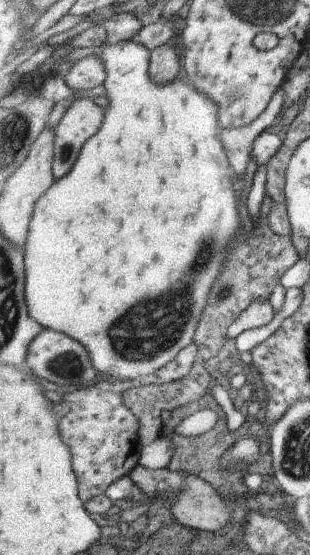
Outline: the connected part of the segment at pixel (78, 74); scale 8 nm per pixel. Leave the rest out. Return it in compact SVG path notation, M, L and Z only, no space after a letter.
M98 57L82 58L76 61L64 80L74 90L88 91L98 85L104 85L104 81L106 81L104 63Z

